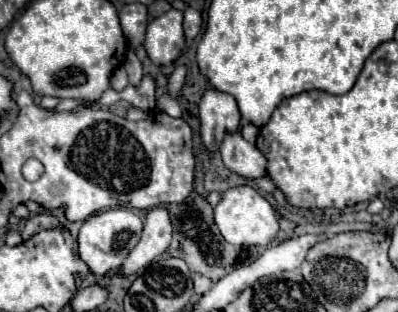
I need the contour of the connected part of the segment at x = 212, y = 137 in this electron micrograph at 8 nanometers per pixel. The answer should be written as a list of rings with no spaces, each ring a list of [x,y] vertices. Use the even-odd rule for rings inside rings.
[[[207,87],[199,103],[199,121],[205,147],[217,151],[227,131],[239,131],[241,113],[231,95]]]

